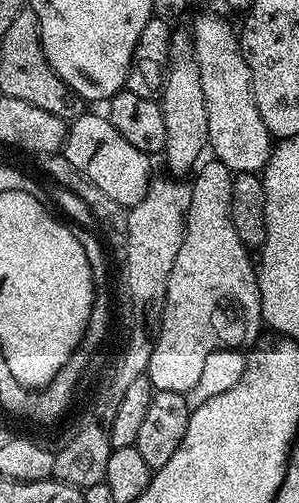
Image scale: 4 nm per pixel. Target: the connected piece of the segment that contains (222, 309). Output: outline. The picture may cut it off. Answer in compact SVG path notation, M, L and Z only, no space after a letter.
M219 161L207 162L191 178L191 208L185 213L183 244L179 248L179 256L175 256L175 268L171 268L165 311L161 314L147 371L154 391L188 394L199 382L199 375L203 372L203 360L207 360L211 352L226 348L242 348L241 346L245 345L248 347L258 341L257 333L263 329L259 274L255 269L254 259L253 262L249 259L250 251L239 240L239 236L235 236L235 228L231 224L231 188L235 177L234 171L228 170Z

